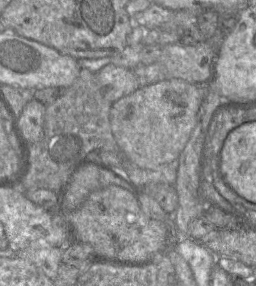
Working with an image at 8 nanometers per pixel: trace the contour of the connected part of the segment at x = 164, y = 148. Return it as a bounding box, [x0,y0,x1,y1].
[109,78,206,170]

